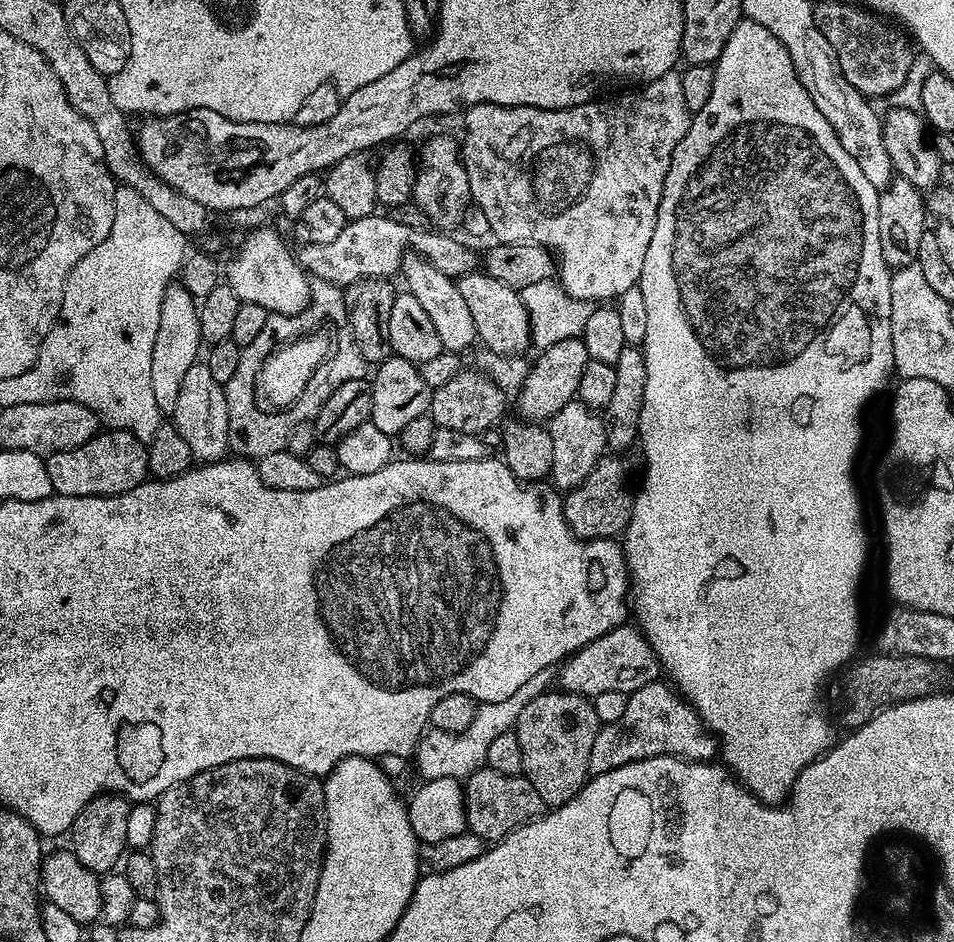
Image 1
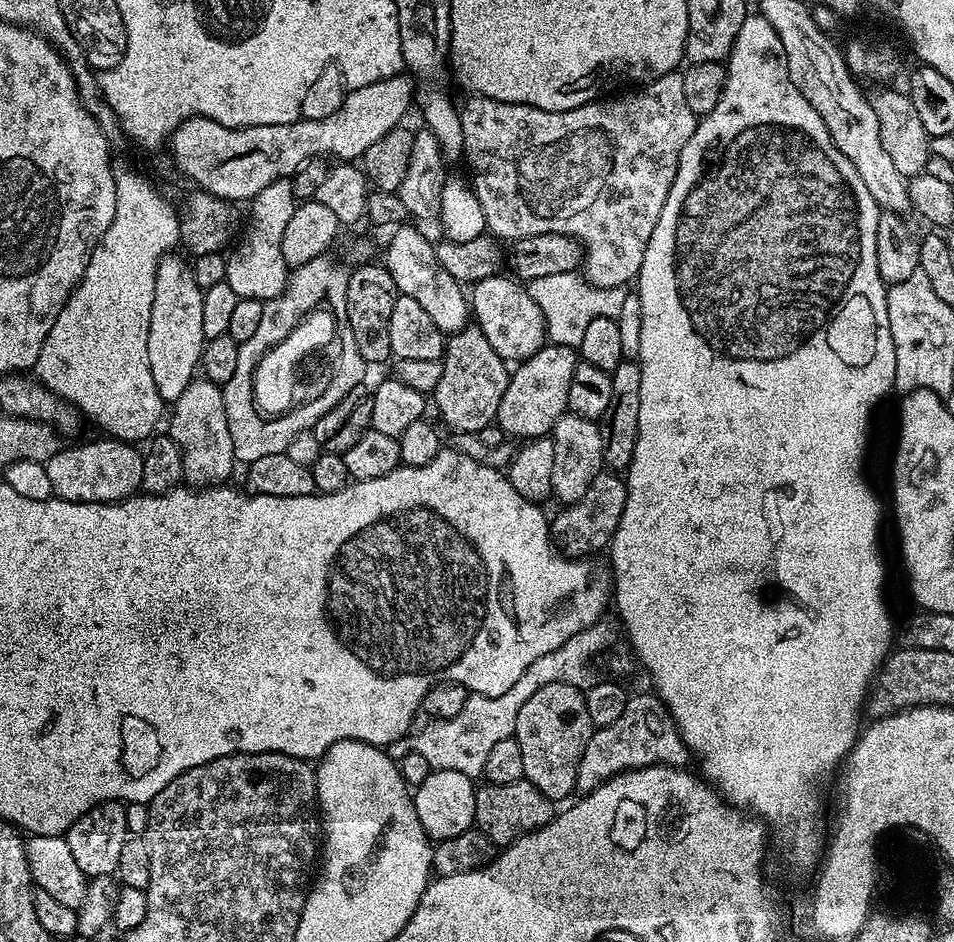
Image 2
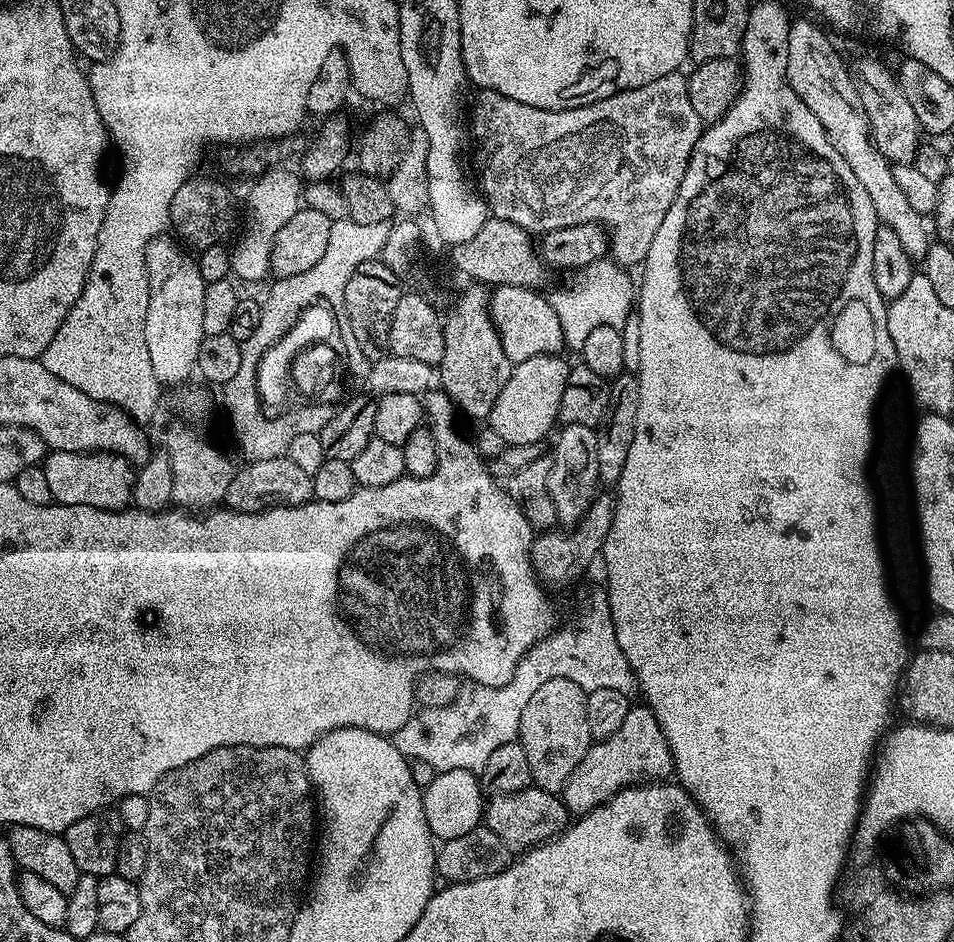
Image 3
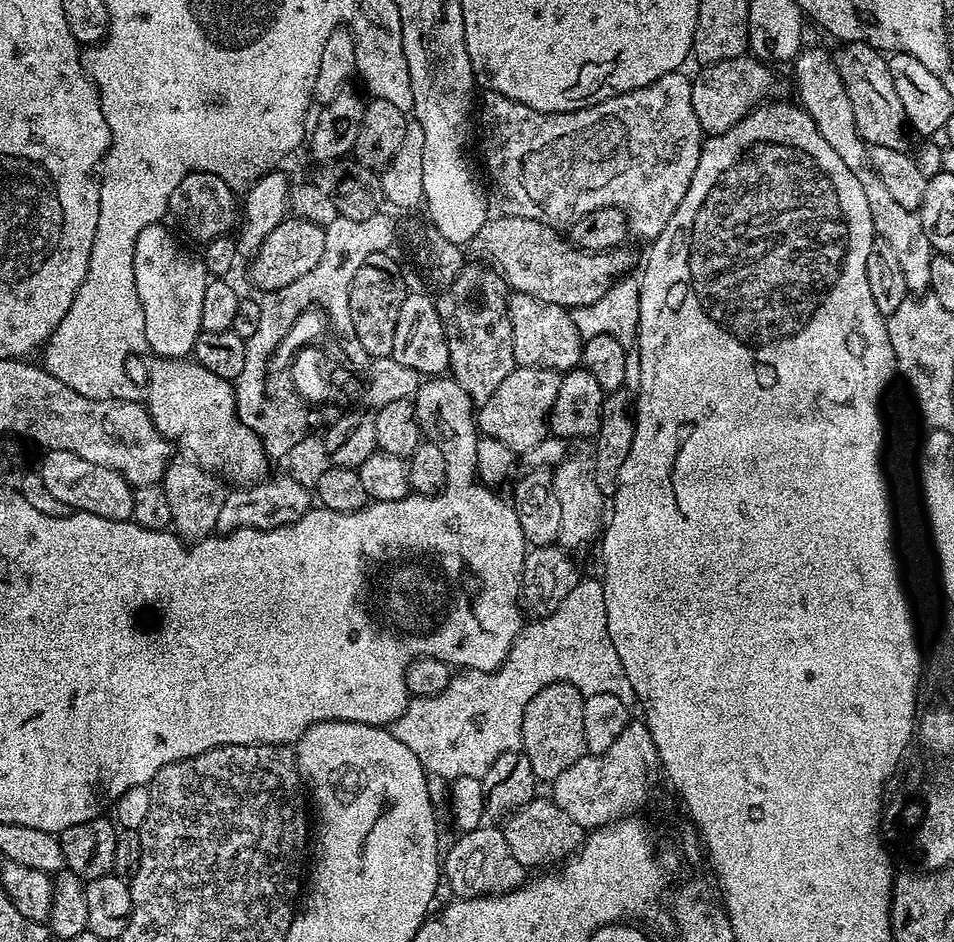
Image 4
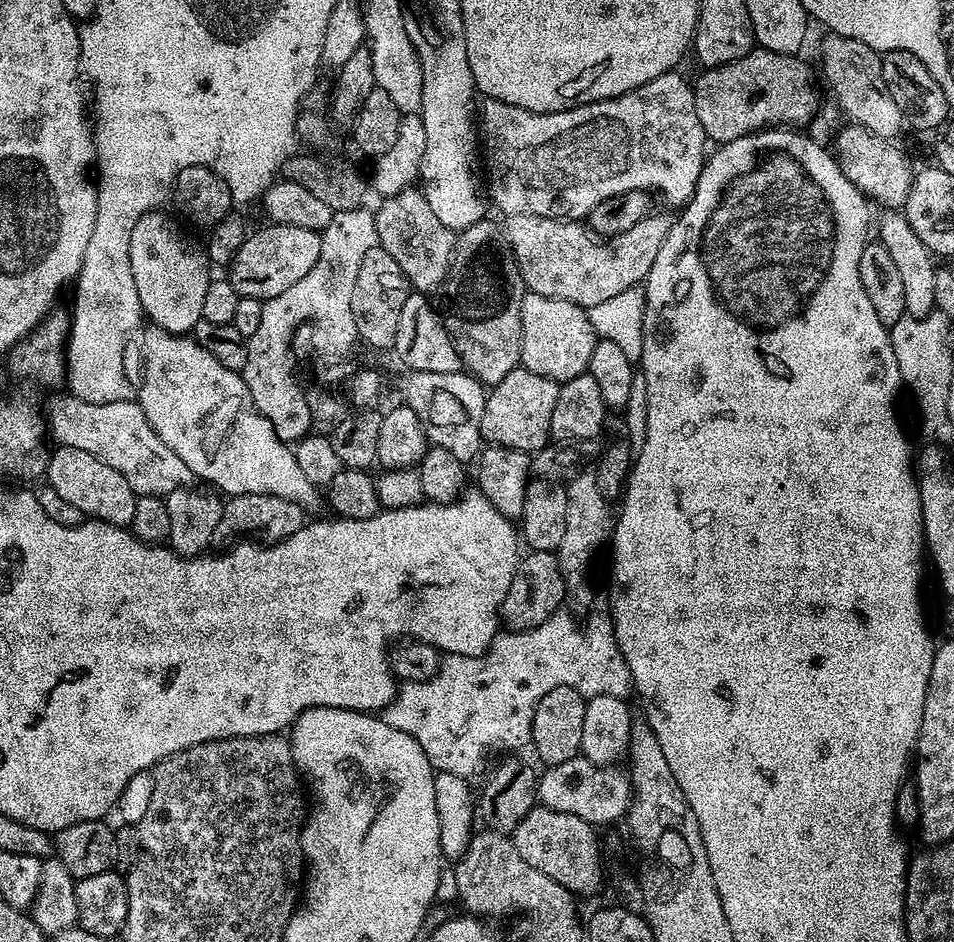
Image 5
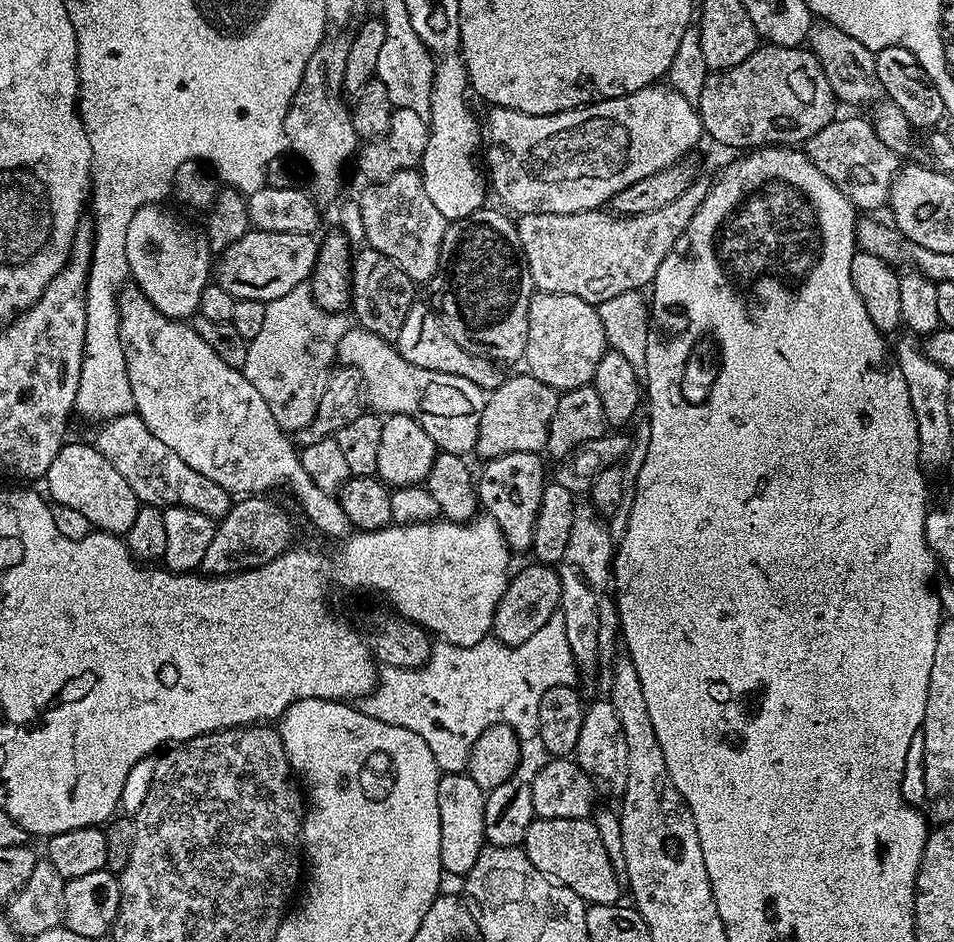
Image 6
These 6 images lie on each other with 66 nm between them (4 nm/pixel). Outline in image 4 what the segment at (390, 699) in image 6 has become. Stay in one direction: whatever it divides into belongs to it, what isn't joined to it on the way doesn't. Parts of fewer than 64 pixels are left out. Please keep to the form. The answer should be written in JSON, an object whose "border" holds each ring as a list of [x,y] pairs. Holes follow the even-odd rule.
{"border":[[[580,579],[574,590],[562,598],[562,606],[558,606],[558,610],[528,623],[521,627],[501,668],[494,672],[457,671],[446,690],[436,696],[412,696],[404,713],[390,725],[394,738],[418,754],[425,772],[440,774],[448,782],[463,776],[484,777],[500,754],[520,748],[522,714],[526,714],[530,698],[551,684],[566,682],[583,696],[614,694],[614,698],[622,698],[626,705],[637,703],[634,686],[630,686],[630,678],[626,678],[626,670],[622,666],[622,658],[618,658],[618,650],[614,650],[614,642],[610,642],[610,630],[606,630],[606,598],[604,585],[599,579]]]}

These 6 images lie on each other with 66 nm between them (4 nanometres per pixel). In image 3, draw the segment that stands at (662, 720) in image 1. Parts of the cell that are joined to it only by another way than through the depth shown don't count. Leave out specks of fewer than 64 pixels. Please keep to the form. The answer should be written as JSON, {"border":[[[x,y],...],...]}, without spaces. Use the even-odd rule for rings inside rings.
{"border":[[[632,706],[629,707],[626,718],[622,721],[622,726],[618,726],[618,730],[613,736],[593,743],[592,748],[586,750],[586,758],[582,758],[582,762],[578,762],[578,766],[574,766],[574,774],[570,774],[570,778],[566,782],[562,799],[565,806],[568,807],[569,813],[592,812],[599,804],[606,803],[610,797],[616,796],[624,788],[649,782],[664,782],[673,775],[673,772],[672,751],[667,738],[662,734],[662,726],[647,706],[640,706],[640,708]]]}

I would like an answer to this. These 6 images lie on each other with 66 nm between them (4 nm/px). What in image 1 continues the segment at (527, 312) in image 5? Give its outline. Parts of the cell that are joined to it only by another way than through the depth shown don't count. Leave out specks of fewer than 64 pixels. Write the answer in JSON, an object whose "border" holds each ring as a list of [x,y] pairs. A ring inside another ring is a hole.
{"border":[[[480,270],[471,272],[469,276],[459,277],[455,283],[470,306],[470,317],[474,318],[476,327],[476,340],[480,344],[482,342],[485,349],[504,356],[527,353],[532,339],[531,324],[517,289],[506,286],[506,282],[498,282],[498,278],[484,275]]]}

